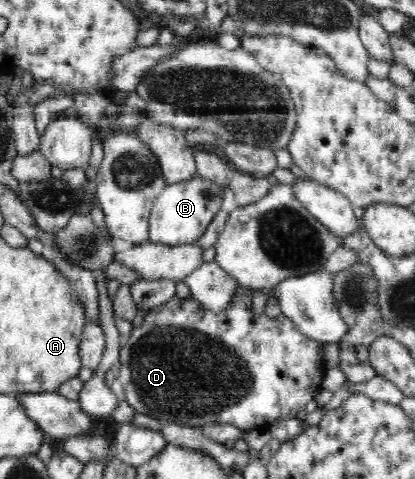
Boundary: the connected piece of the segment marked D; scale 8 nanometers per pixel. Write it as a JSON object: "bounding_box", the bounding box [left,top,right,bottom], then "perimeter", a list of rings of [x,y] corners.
{"bounding_box":[118,287,326,431],"perimeter":[[[242,287],[235,292],[232,299],[232,304],[223,310],[223,313],[211,312],[203,309],[203,306],[194,300],[188,298],[180,300],[177,295],[173,296],[169,302],[163,304],[158,310],[147,312],[142,324],[134,329],[130,334],[127,343],[120,348],[120,375],[118,378],[124,388],[126,401],[129,406],[132,406],[139,414],[147,414],[155,420],[172,422],[177,425],[185,425],[188,427],[205,427],[213,424],[235,425],[241,428],[242,431],[249,431],[249,428],[260,426],[263,429],[263,424],[271,422],[271,420],[293,418],[299,410],[305,409],[305,405],[315,398],[315,394],[321,388],[321,382],[326,370],[325,361],[323,361],[323,345],[325,342],[311,340],[302,332],[297,330],[291,319],[281,314],[276,318],[267,316],[266,312],[256,315],[252,310],[252,293],[253,289]]]}

